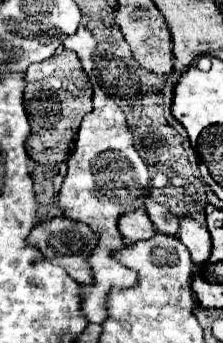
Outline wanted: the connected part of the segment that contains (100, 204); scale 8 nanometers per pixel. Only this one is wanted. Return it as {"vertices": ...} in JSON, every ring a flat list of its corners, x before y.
{"vertices":[[80,24,78,32,68,36,64,40,64,48,74,50,90,76,92,88,94,88,94,110,84,116,82,126,78,130,76,138,76,148,74,154,68,160,68,174,64,178,62,190,60,190,60,208,64,216,70,216,74,220,86,222,88,226,94,226,98,230,100,240,98,240,98,250,90,256,90,266,96,284,94,286,82,286,82,304,84,304,84,314,88,316,90,322,102,324,108,318,108,308,106,308,106,296,112,288,132,288,138,284,138,274,122,264,118,264,112,254,126,248,122,234,118,232,118,218,144,208,146,198,150,196,152,188,152,178,148,174,146,162,140,158,140,154,134,148,134,138,126,122,126,114,114,106,114,96,108,92,102,84,106,84,108,76,92,76,96,66,94,66,94,50,96,50,96,40,94,36]]}

